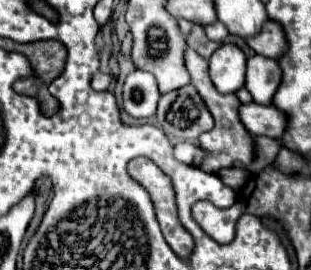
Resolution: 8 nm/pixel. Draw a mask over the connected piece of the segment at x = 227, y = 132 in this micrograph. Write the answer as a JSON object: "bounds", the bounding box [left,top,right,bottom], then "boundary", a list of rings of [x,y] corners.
{"bounds":[185,47,253,173],"boundary":[[[189,47],[185,51],[185,67],[187,67],[189,75],[191,75],[191,85],[199,91],[201,99],[205,101],[207,109],[211,111],[211,115],[215,119],[215,127],[209,133],[199,137],[199,147],[205,151],[205,159],[203,159],[203,163],[199,163],[199,167],[203,171],[217,173],[219,165],[233,165],[235,161],[243,163],[245,167],[251,165],[251,161],[253,161],[253,137],[247,133],[247,129],[243,129],[243,125],[239,121],[239,113],[237,113],[239,105],[241,105],[239,99],[235,95],[223,95],[223,93],[219,93],[215,89],[215,85],[209,79],[209,73],[207,73],[209,71],[207,69],[207,59],[197,55]]]}

